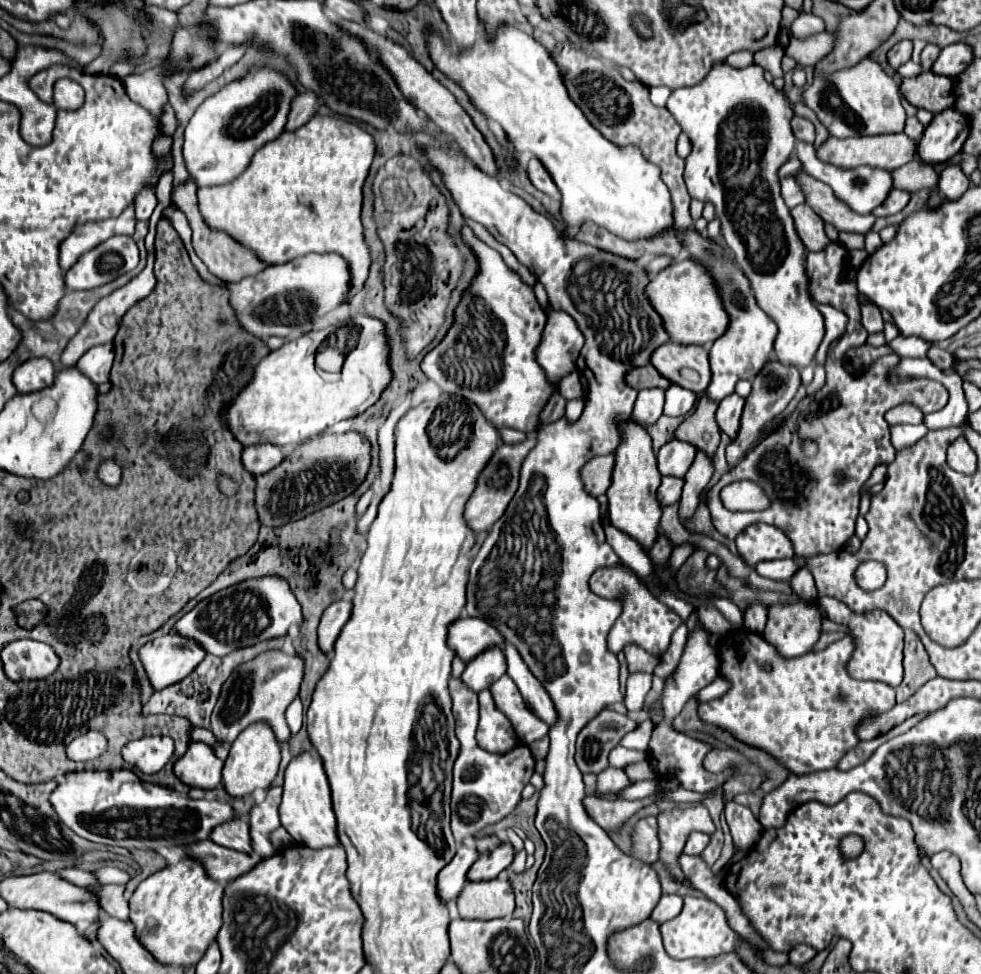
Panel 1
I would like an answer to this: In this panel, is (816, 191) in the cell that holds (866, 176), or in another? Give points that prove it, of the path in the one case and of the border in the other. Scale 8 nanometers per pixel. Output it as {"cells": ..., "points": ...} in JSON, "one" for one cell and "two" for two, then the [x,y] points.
{"cells":"two","points":[[802,170],[818,179],[818,181],[829,185],[834,195],[841,202],[847,204],[852,211],[859,214],[872,214]]}

